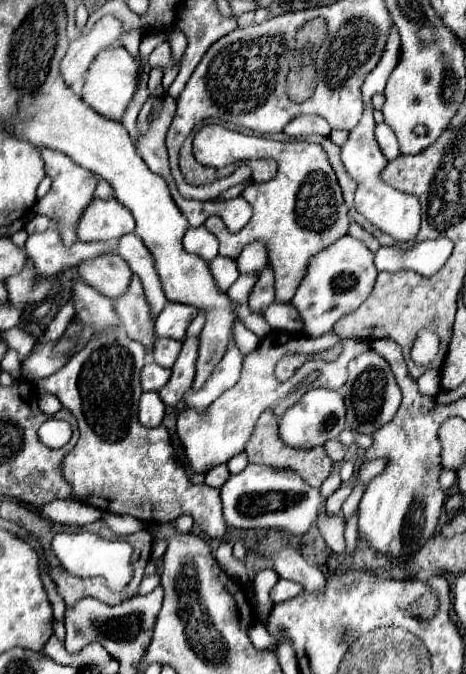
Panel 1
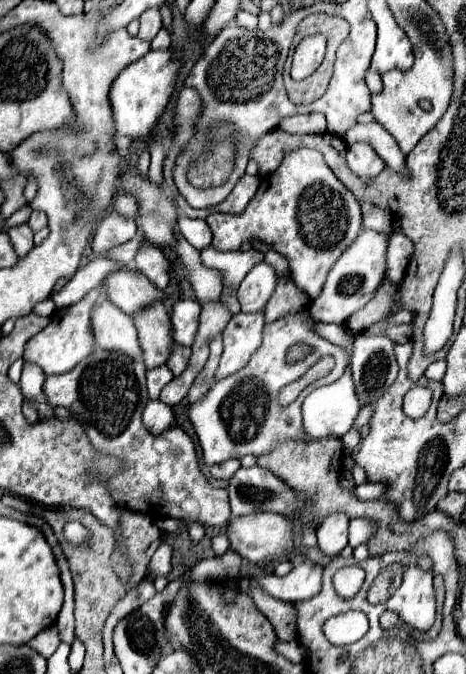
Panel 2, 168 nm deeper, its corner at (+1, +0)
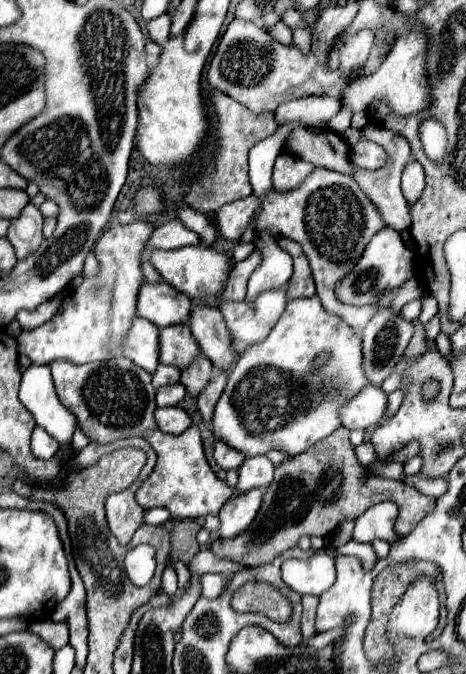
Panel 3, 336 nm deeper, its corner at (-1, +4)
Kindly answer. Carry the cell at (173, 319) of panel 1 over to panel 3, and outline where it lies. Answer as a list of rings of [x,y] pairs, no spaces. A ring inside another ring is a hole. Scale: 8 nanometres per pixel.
[[[207,305],[193,307],[189,315],[189,329],[201,347],[201,353],[205,353],[213,365],[221,365],[221,369],[227,371],[235,359],[235,353],[231,349],[231,337],[229,331],[225,331],[221,311]]]

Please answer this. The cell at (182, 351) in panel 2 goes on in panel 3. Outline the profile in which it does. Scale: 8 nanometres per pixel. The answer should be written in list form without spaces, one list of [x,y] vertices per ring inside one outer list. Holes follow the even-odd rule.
[[[197,355],[189,367],[181,371],[181,383],[187,387],[187,391],[197,397],[197,393],[209,383],[209,377],[213,373],[213,365],[205,355]]]

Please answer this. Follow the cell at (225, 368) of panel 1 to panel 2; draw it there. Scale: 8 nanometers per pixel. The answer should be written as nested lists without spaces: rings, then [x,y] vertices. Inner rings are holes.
[[[237,313],[223,331],[223,355],[217,369],[217,379],[223,379],[247,365],[255,349],[261,345],[265,313]]]

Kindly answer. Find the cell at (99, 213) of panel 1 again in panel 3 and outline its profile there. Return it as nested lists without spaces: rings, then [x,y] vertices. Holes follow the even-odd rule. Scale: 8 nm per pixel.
[[[135,221],[129,225],[111,225],[97,241],[93,253],[101,263],[101,273],[93,279],[83,279],[83,283],[71,291],[71,295],[67,295],[61,303],[57,313],[43,323],[37,329],[31,331],[21,331],[17,337],[17,345],[19,345],[19,353],[27,355],[33,365],[49,365],[53,361],[69,361],[75,365],[83,365],[83,363],[91,363],[91,361],[107,361],[113,357],[121,355],[121,343],[125,339],[125,333],[129,329],[129,321],[135,317],[135,295],[137,289],[143,281],[141,275],[141,251],[145,249],[145,243],[151,235],[153,227],[145,221]]]

